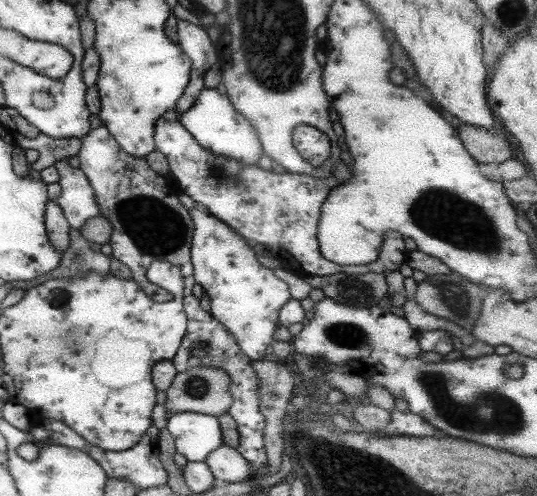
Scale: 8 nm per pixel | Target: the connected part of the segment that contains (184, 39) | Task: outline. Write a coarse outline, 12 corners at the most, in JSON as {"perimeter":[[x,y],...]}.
{"perimeter":[[177,19],[177,42],[191,61],[176,117],[204,89],[204,73],[216,63],[206,31]]}

